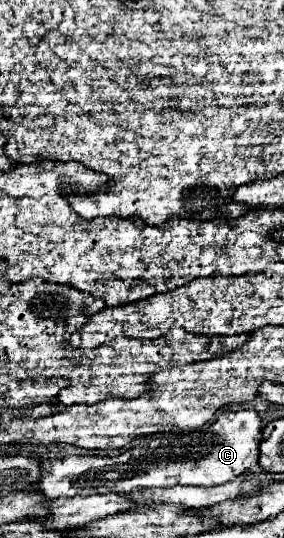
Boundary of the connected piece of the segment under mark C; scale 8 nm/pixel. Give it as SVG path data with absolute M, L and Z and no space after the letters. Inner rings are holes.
M225 410L219 414L219 418L213 422L213 424L207 424L205 428L197 430L197 432L181 432L181 434L151 434L151 436L145 436L141 444L137 444L135 448L131 450L125 450L117 456L67 456L63 460L41 460L41 482L37 482L37 486L31 486L31 488L37 488L41 490L49 500L55 500L55 498L61 498L61 496L91 496L91 494L107 494L107 492L121 492L121 494L127 494L131 490L137 490L137 488L171 488L171 486L177 486L177 484L189 484L189 486L217 486L217 484L225 484L225 482L231 482L233 478L241 476L245 470L249 470L253 464L259 462L259 442L261 442L261 430L263 430L263 422L259 418L259 414L255 410Z

